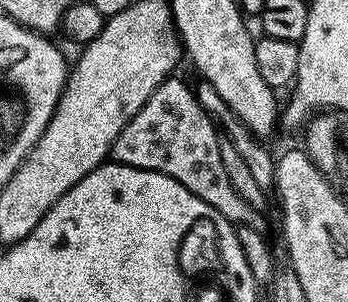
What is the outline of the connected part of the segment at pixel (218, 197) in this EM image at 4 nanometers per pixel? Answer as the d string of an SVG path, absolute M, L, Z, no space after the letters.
M167 77L153 93L144 101L142 108L124 125L124 129L110 146L109 158L116 163L132 165L149 171L159 171L172 177L200 197L212 209L216 209L229 223L246 225L251 222L252 210L244 200L232 189L220 155L220 134L214 129L215 120L201 107L195 88L186 84L182 79Z

